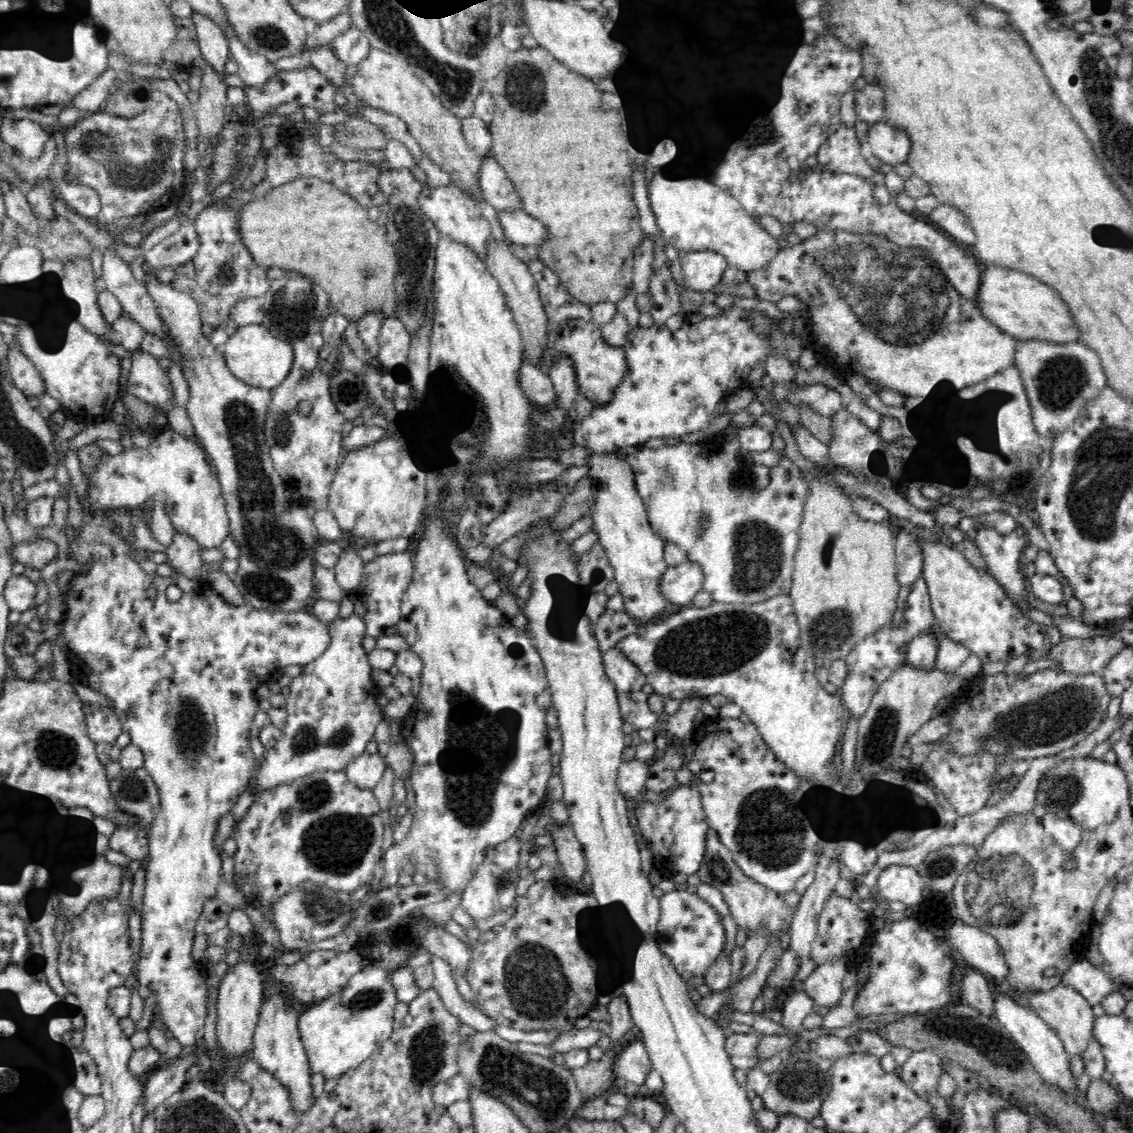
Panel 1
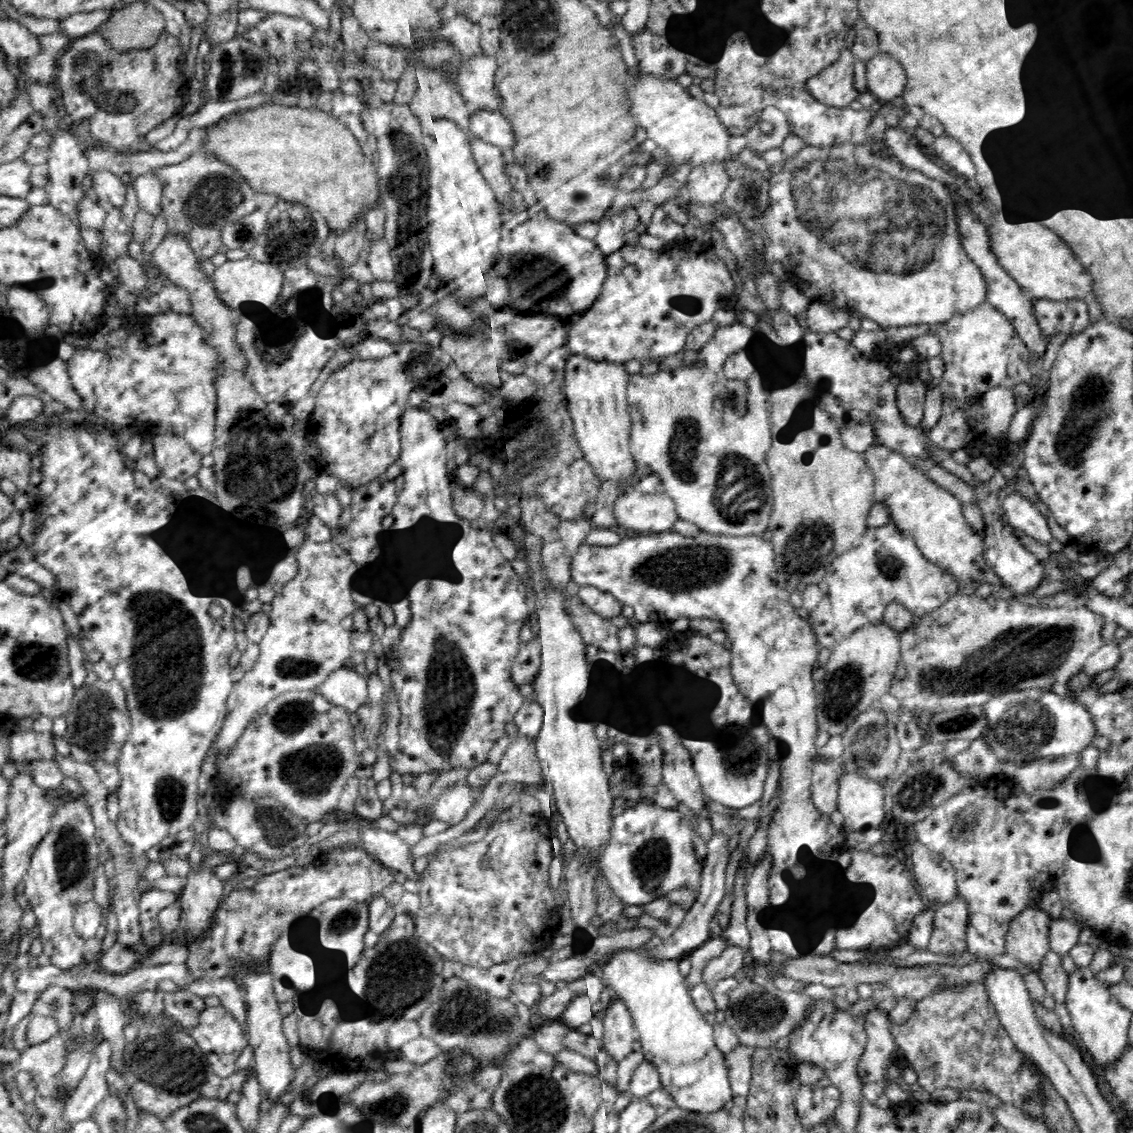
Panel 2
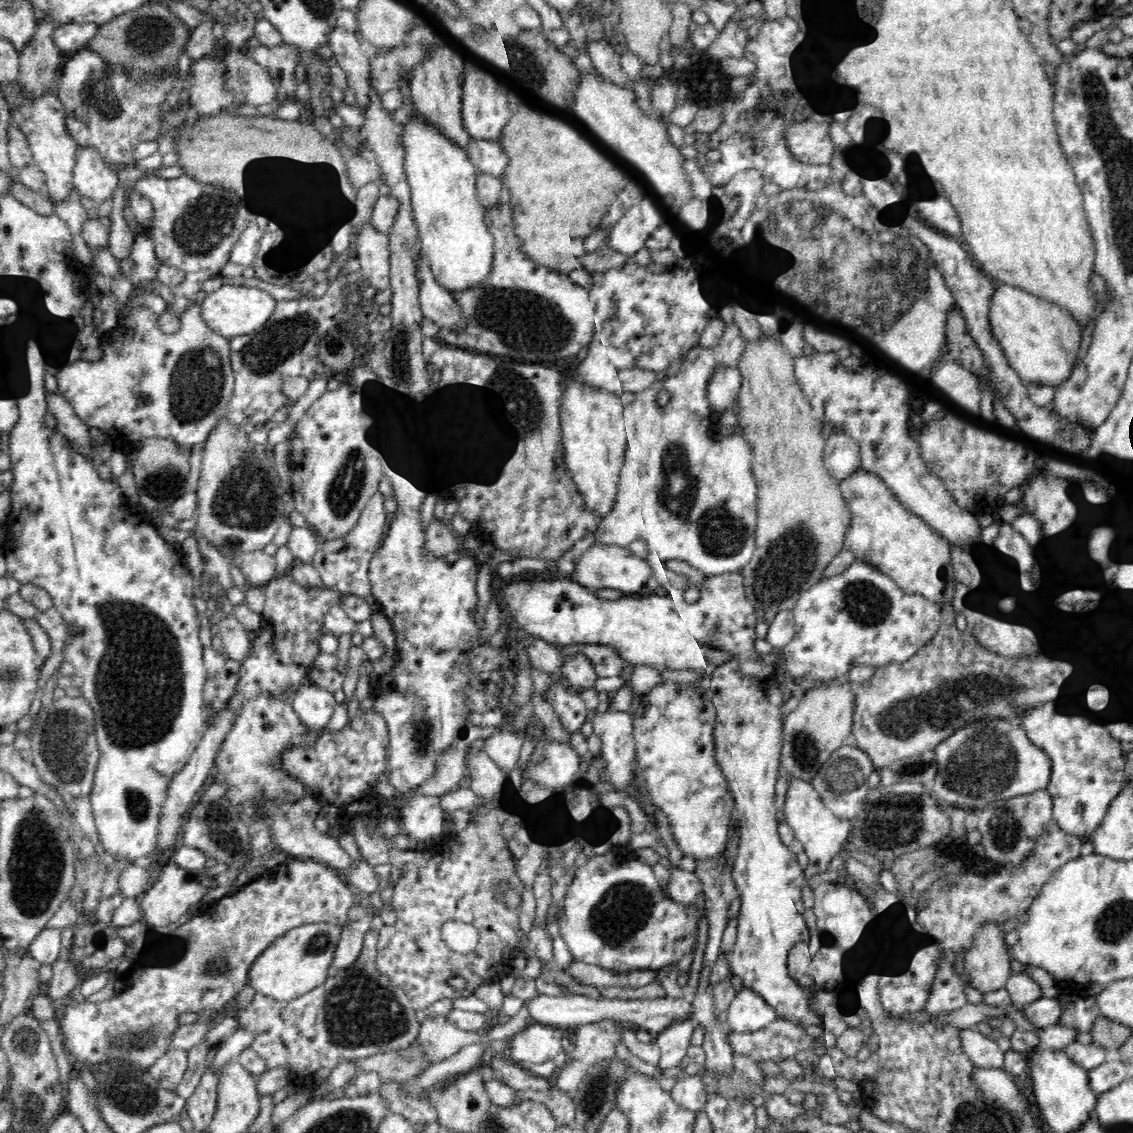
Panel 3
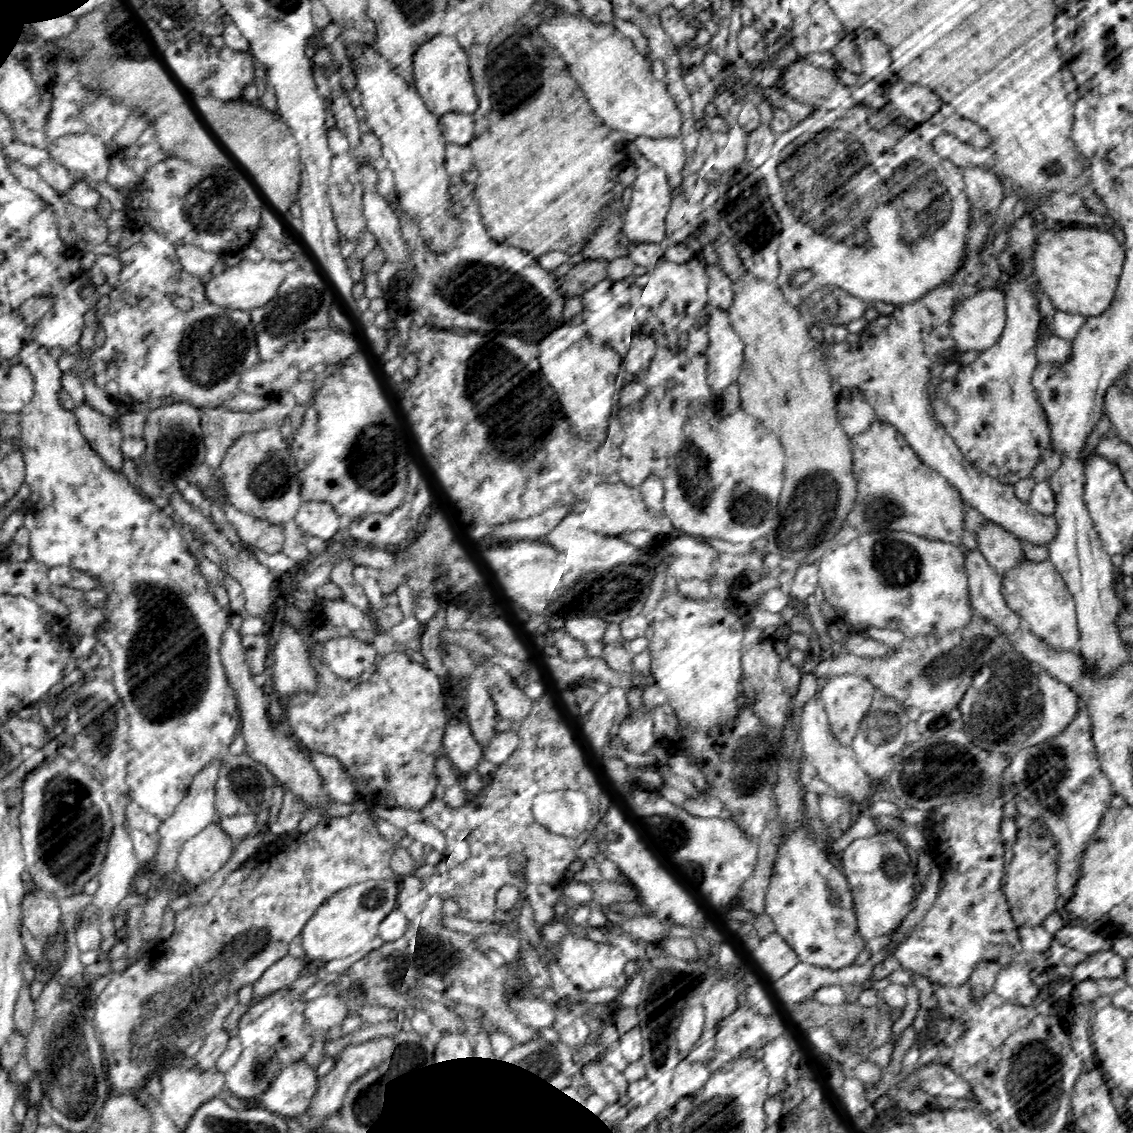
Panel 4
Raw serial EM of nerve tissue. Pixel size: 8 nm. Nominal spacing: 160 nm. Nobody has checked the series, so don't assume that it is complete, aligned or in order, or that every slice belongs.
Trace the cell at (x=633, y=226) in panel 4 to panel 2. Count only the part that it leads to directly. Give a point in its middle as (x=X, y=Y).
(x=610, y=237)

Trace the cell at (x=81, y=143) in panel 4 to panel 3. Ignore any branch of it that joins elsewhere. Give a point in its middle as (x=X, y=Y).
(x=91, y=179)

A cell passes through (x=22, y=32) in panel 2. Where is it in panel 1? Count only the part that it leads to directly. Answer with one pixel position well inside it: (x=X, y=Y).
(x=27, y=138)

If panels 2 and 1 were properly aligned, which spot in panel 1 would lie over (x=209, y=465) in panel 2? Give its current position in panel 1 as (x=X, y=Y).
(x=223, y=541)

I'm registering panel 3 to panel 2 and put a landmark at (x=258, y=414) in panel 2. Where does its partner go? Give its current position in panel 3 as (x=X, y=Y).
(x=243, y=439)

